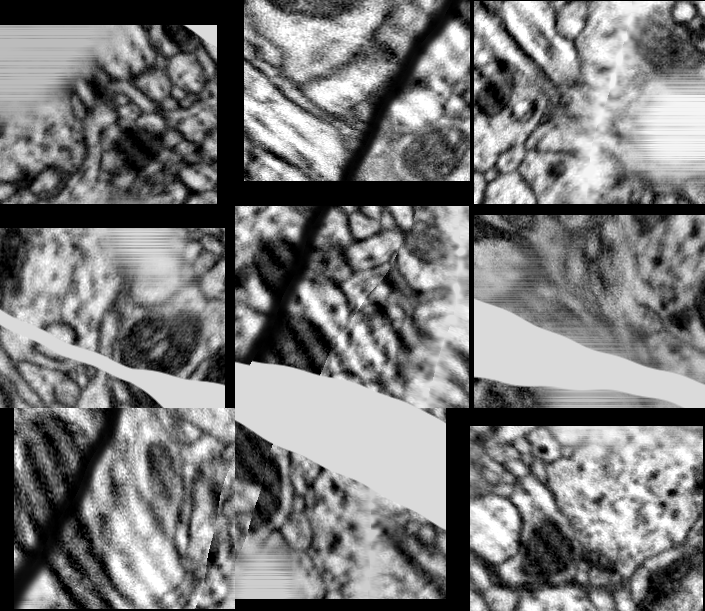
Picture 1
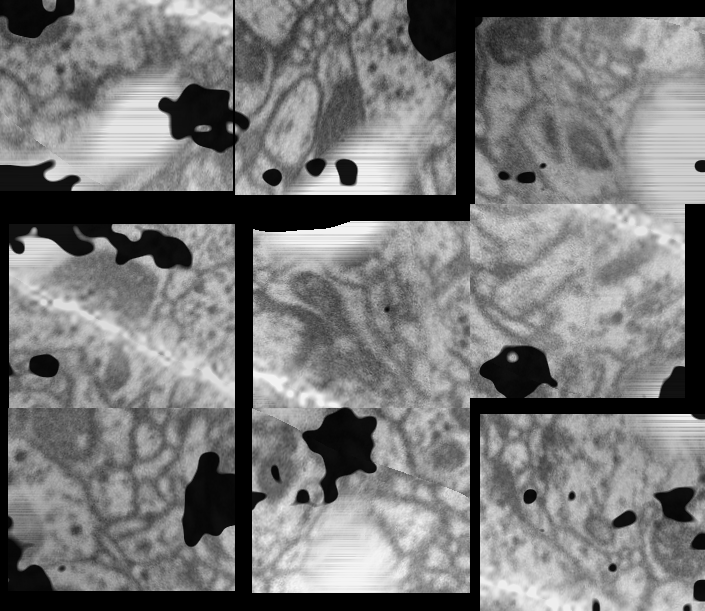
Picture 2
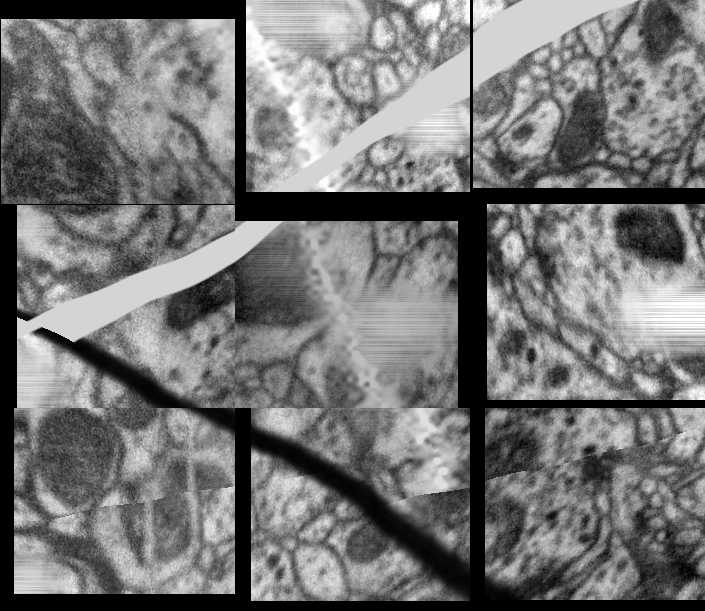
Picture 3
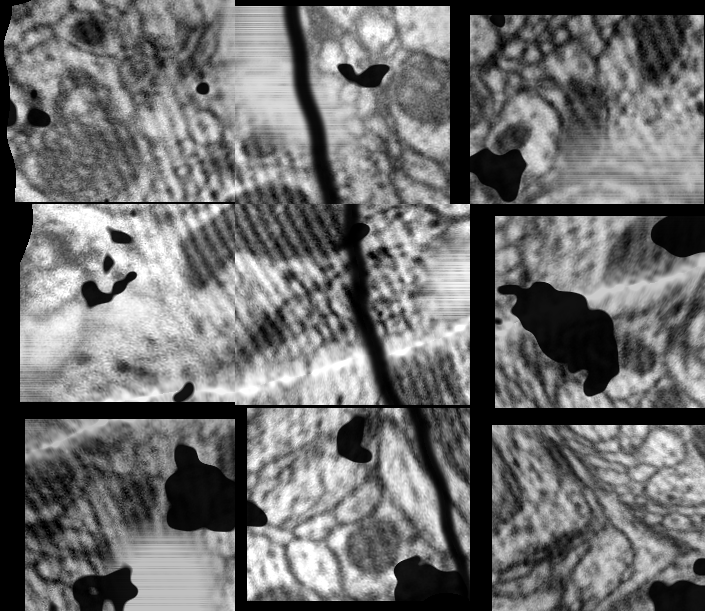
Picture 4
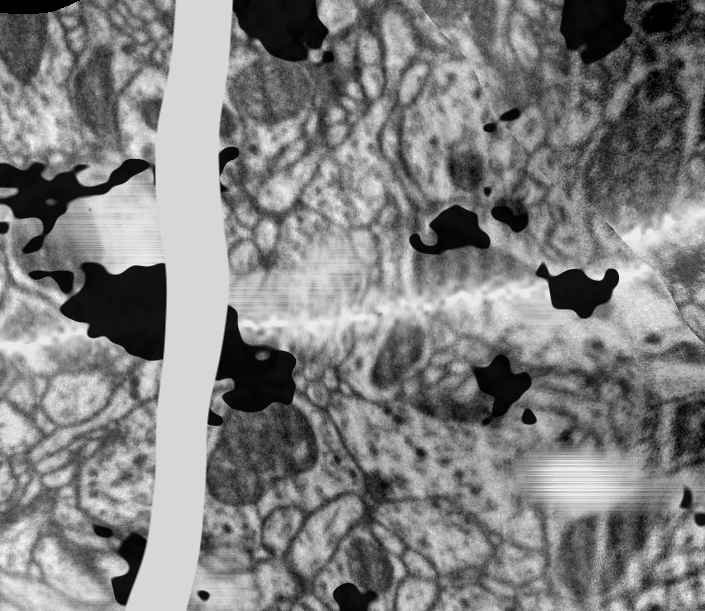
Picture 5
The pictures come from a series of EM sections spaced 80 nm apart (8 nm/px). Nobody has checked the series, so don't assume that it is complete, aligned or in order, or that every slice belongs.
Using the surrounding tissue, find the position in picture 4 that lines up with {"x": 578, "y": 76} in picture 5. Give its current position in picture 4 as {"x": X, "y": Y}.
{"x": 168, "y": 83}

